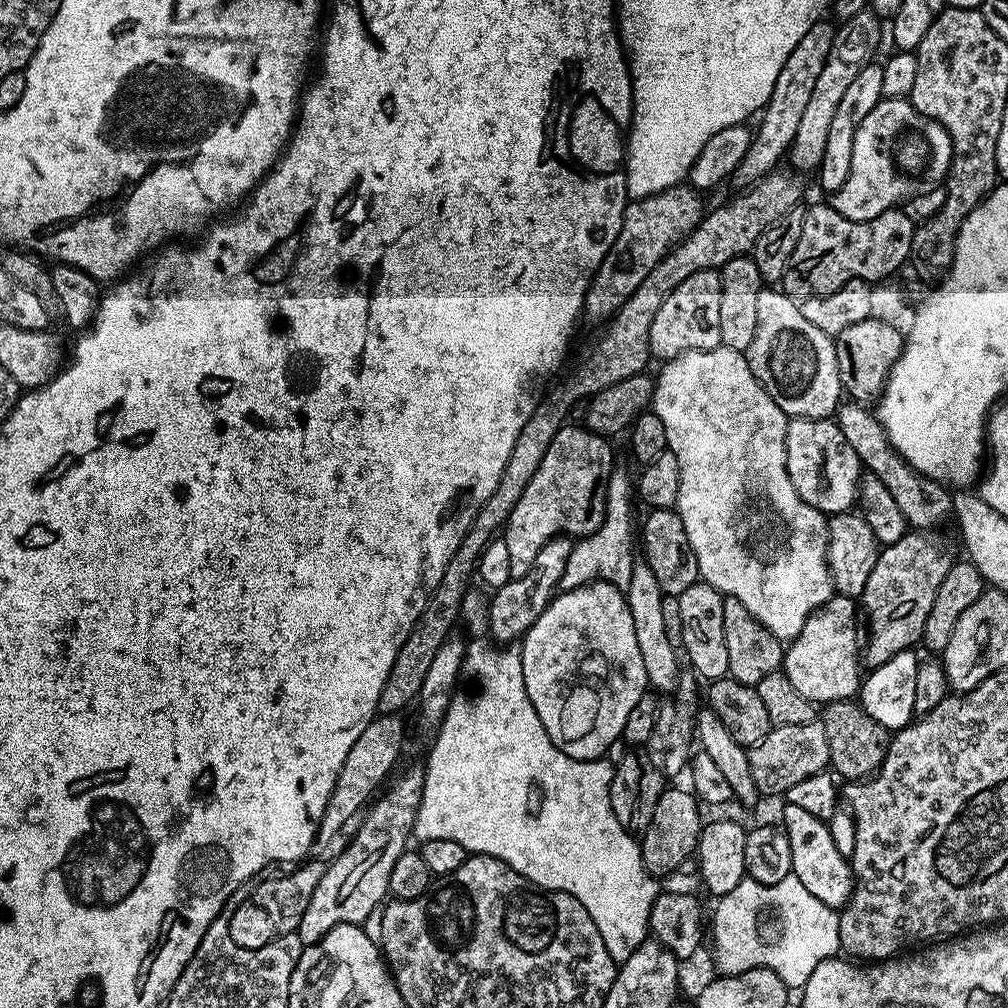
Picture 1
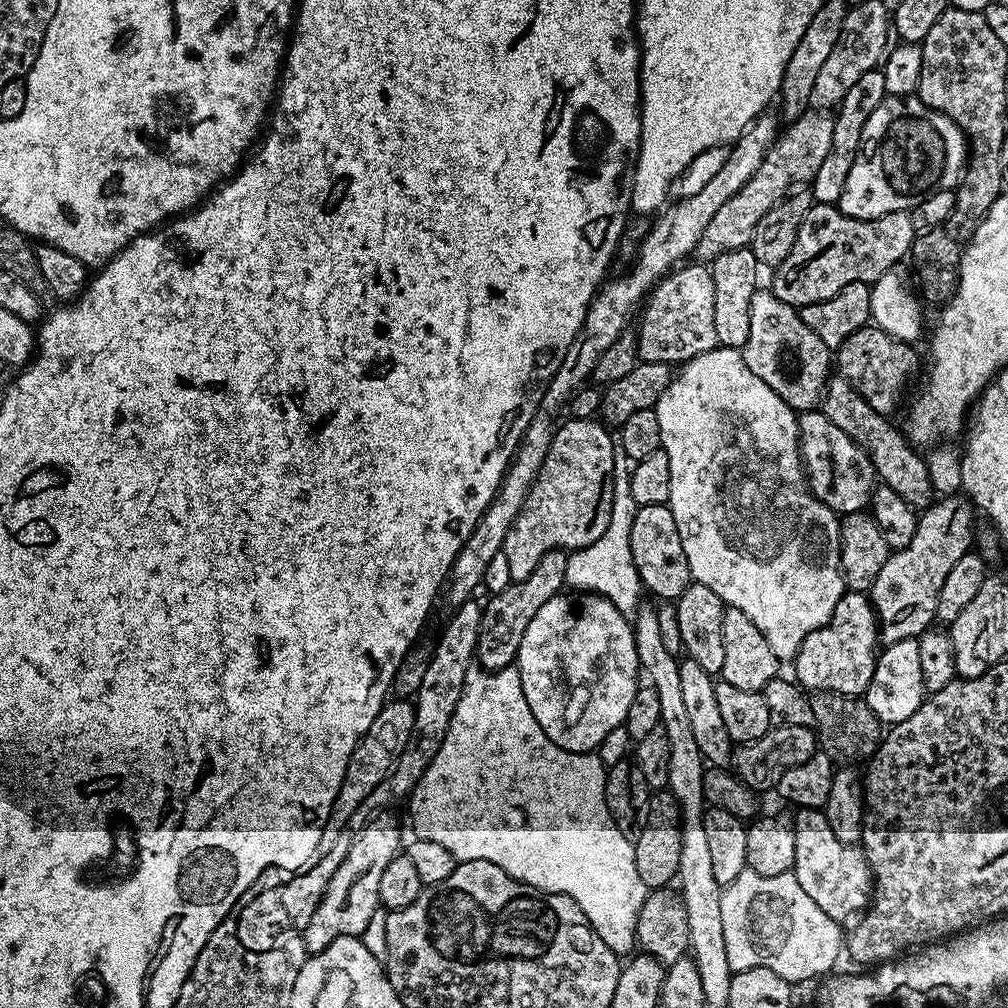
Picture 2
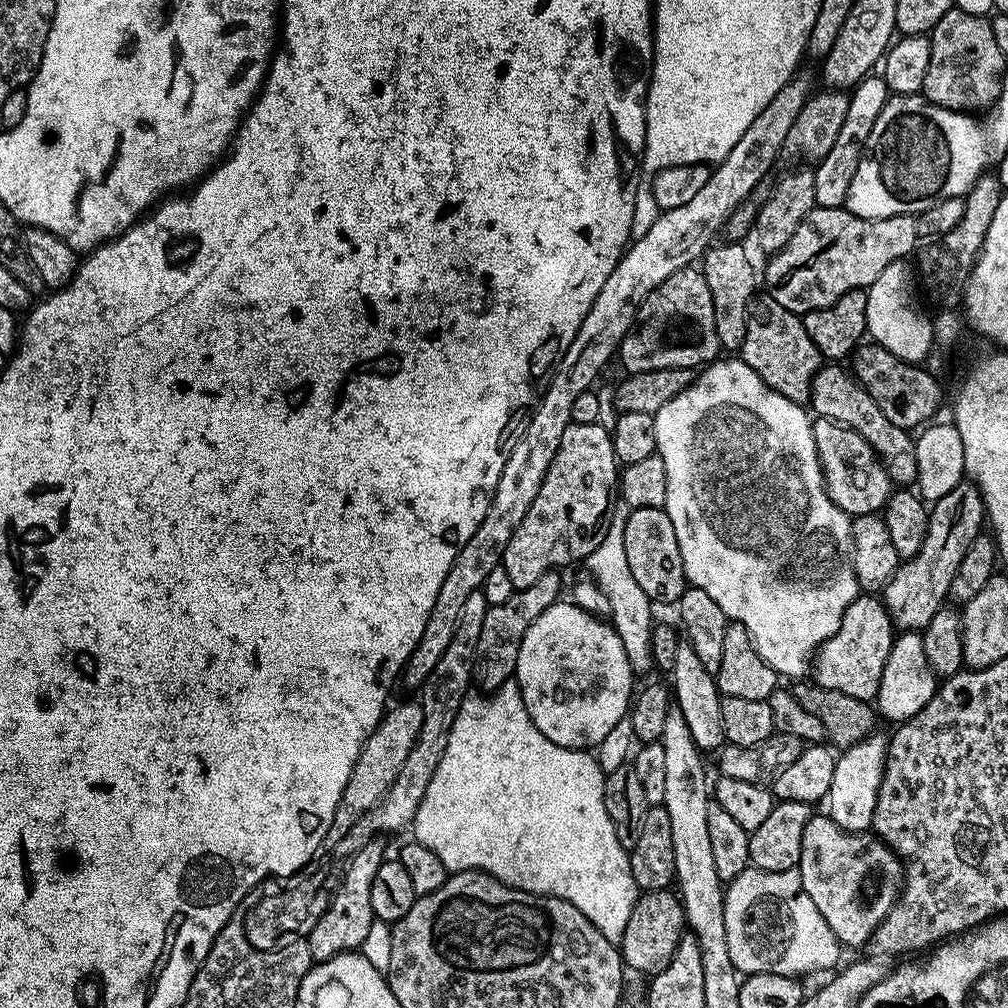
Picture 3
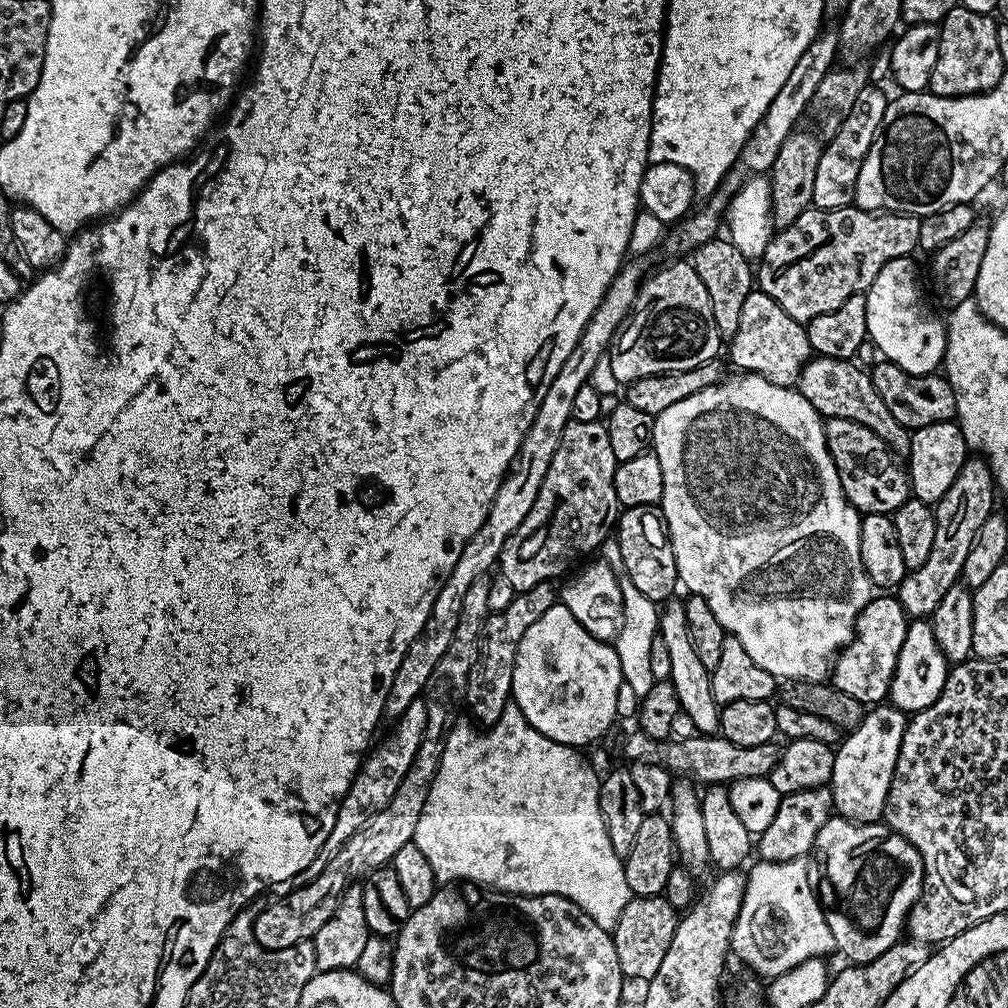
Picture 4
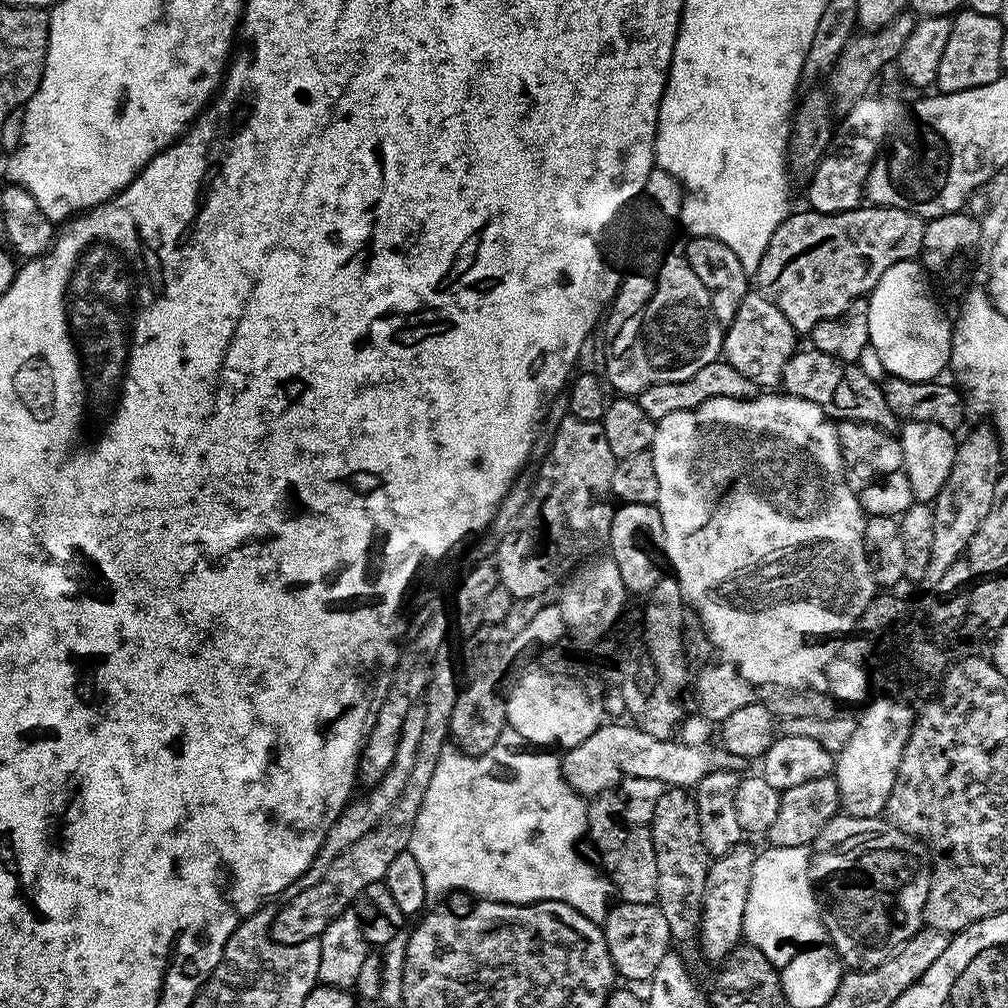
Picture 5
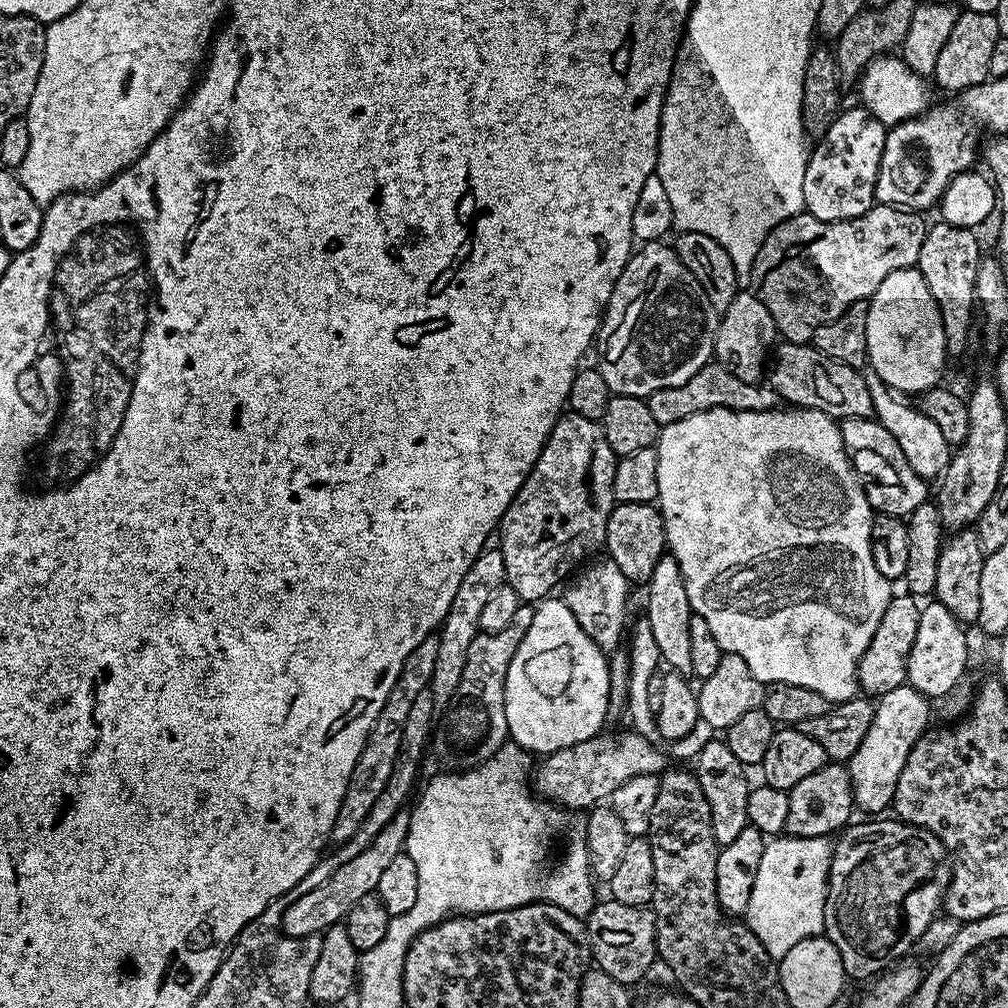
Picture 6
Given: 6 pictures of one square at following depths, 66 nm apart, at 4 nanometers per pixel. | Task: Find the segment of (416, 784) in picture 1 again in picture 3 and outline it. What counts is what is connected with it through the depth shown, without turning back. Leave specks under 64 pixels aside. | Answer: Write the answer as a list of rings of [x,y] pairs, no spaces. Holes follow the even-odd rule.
[[[379,839],[371,840],[348,861],[344,875],[340,877],[340,885],[332,893],[332,901],[326,914],[318,918],[314,930],[306,937],[313,961],[329,960],[339,952],[355,952],[365,941],[374,919],[370,906],[370,882],[374,882],[378,866],[386,859],[386,852],[380,843]]]

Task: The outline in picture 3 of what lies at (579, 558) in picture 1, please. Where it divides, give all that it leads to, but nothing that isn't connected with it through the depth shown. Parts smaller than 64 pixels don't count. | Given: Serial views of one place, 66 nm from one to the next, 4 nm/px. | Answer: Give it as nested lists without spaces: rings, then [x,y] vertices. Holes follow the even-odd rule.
[[[624,506],[617,507],[612,514],[612,525],[606,530],[606,538],[602,538],[602,546],[594,550],[586,561],[591,579],[601,588],[612,603],[611,615],[620,619],[618,631],[620,637],[624,639],[626,654],[632,663],[633,673],[653,671],[654,661],[652,658],[652,630],[654,619],[652,620],[652,608],[654,602],[642,591],[642,586],[638,586],[634,574],[630,574],[630,566],[626,562],[626,538],[624,537],[624,527],[628,521],[629,509]]]

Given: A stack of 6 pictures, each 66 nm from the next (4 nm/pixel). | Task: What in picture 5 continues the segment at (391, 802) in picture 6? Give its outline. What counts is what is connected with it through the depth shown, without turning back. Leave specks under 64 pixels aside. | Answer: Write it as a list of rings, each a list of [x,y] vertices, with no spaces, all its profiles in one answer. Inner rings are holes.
[[[422,702],[410,706],[409,712],[406,713],[406,723],[402,726],[398,754],[394,754],[394,762],[390,766],[390,770],[386,770],[382,782],[371,785],[365,791],[368,793],[361,800],[359,798],[353,799],[348,807],[341,812],[340,817],[334,822],[334,826],[330,826],[314,862],[310,862],[307,870],[296,879],[295,887],[297,889],[314,886],[314,882],[322,882],[322,874],[326,874],[326,870],[330,870],[334,858],[338,858],[346,850],[350,850],[350,846],[354,846],[354,842],[358,842],[358,838],[362,838],[362,834],[370,834],[370,830],[374,830],[374,826],[378,826],[378,822],[382,822],[382,818],[390,810],[390,806],[394,806],[394,802],[398,802],[398,794],[402,794],[402,790],[406,790],[406,782],[410,782],[410,770],[414,770],[418,742],[422,742],[422,730],[425,727],[426,706]]]

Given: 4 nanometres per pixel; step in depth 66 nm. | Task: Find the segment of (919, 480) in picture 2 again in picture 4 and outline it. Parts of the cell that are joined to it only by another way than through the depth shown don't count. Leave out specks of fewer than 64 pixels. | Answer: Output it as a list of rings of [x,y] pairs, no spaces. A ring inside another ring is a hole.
[[[813,355],[800,371],[798,391],[814,406],[821,417],[846,418],[874,430],[882,442],[886,442],[897,457],[907,457],[910,450],[912,432],[902,426],[890,415],[886,402],[882,402],[882,394],[874,390],[871,375],[860,364],[852,360],[839,360]]]

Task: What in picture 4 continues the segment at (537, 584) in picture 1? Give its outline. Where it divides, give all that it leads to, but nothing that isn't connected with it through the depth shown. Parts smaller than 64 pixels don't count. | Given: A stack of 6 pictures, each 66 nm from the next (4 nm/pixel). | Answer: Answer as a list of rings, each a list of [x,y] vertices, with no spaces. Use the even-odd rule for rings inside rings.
[[[551,583],[534,586],[529,592],[517,592],[516,597],[506,606],[506,610],[493,612],[480,631],[480,642],[476,658],[472,662],[468,689],[464,695],[466,708],[472,711],[471,719],[480,726],[491,726],[498,722],[504,708],[510,703],[512,679],[514,678],[514,662],[518,654],[518,642],[522,642],[522,634],[550,610],[550,606],[558,603],[557,589]]]

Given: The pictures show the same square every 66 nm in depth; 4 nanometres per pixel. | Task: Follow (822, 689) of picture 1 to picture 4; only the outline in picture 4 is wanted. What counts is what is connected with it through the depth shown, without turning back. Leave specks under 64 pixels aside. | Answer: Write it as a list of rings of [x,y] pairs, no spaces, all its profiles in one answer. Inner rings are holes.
[[[873,595],[872,601],[858,614],[852,641],[840,649],[834,661],[830,673],[831,683],[842,690],[842,694],[858,698],[862,705],[879,706],[885,703],[888,700],[894,666],[898,662],[898,650],[902,650],[902,642],[906,642],[909,623],[910,617],[895,595]]]

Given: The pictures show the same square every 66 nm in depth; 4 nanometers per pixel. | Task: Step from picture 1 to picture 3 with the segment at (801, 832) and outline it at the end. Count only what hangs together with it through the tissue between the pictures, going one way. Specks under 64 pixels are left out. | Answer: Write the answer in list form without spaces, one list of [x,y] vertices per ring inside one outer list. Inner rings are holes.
[[[814,814],[802,830],[802,854],[798,871],[802,886],[814,906],[826,918],[830,930],[834,930],[841,945],[860,948],[871,941],[876,928],[886,918],[893,904],[896,903],[902,887],[902,861],[883,840],[872,834],[853,834],[844,832],[826,814]]]

